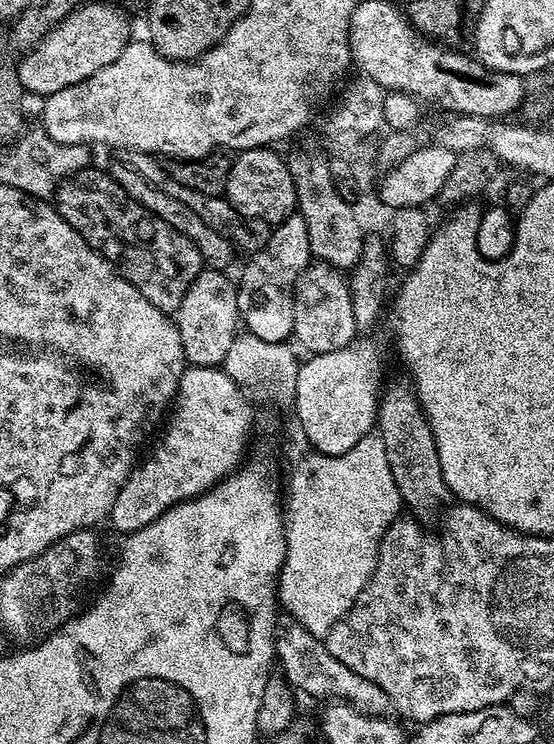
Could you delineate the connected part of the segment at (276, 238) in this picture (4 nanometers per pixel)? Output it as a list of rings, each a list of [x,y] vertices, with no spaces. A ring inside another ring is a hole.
[[[293,214],[275,225],[266,246],[258,249],[251,259],[240,280],[238,276],[236,290],[243,327],[248,334],[262,338],[262,342],[285,342],[292,336],[294,326],[292,292],[296,289],[298,278],[313,259],[310,233],[306,231],[304,219],[299,214]]]

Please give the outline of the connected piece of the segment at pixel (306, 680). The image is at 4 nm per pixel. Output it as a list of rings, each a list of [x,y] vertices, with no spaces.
[[[288,622],[277,629],[275,640],[275,659],[280,664],[285,680],[297,693],[305,692],[308,696],[317,696],[320,702],[339,702],[357,708],[368,716],[385,715],[389,711],[390,701],[386,693],[360,674],[354,674],[334,654],[330,654],[327,643],[321,637],[310,634],[300,624]]]

